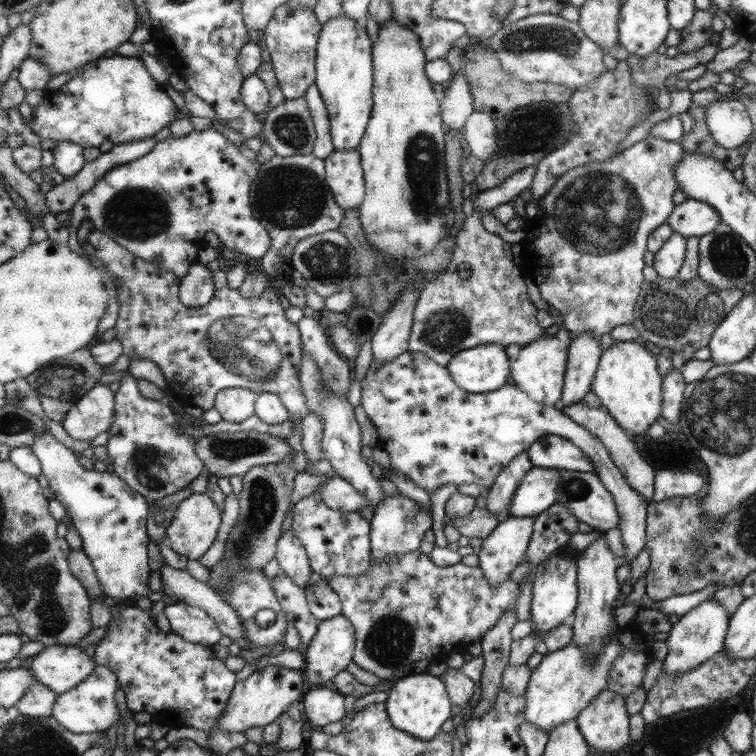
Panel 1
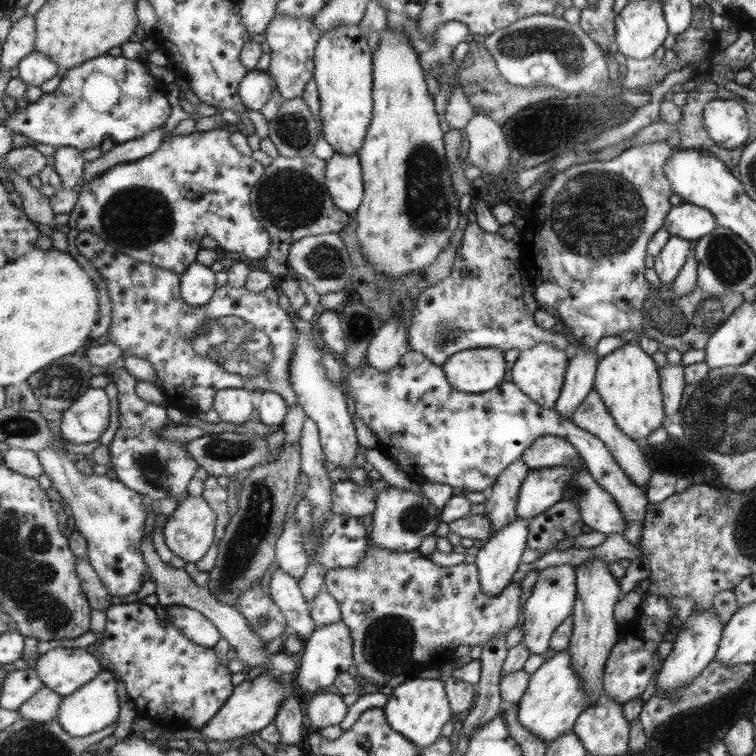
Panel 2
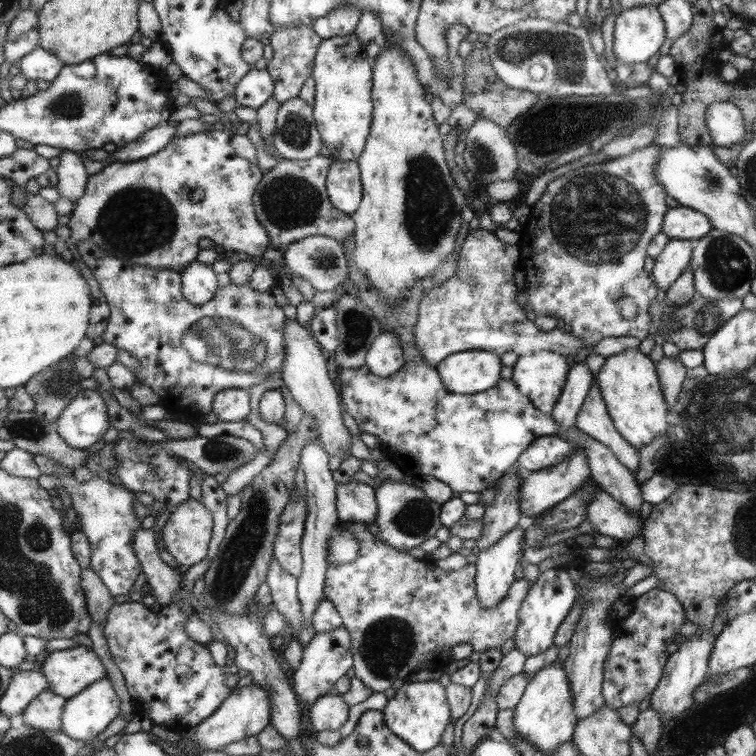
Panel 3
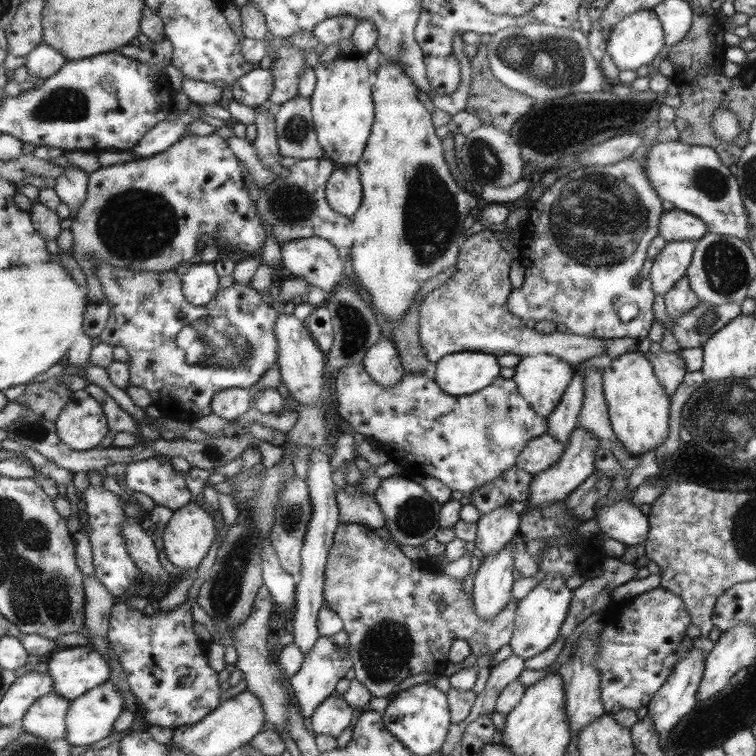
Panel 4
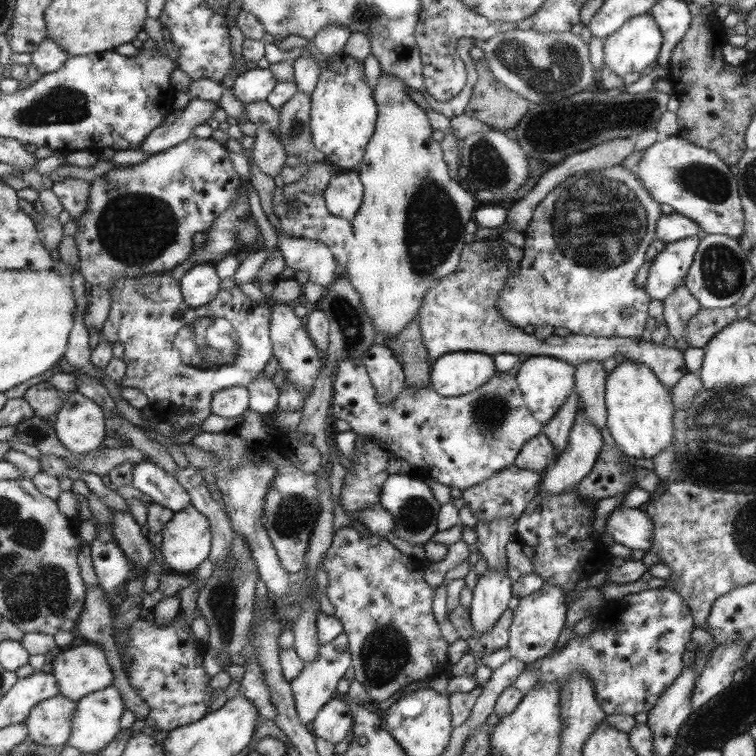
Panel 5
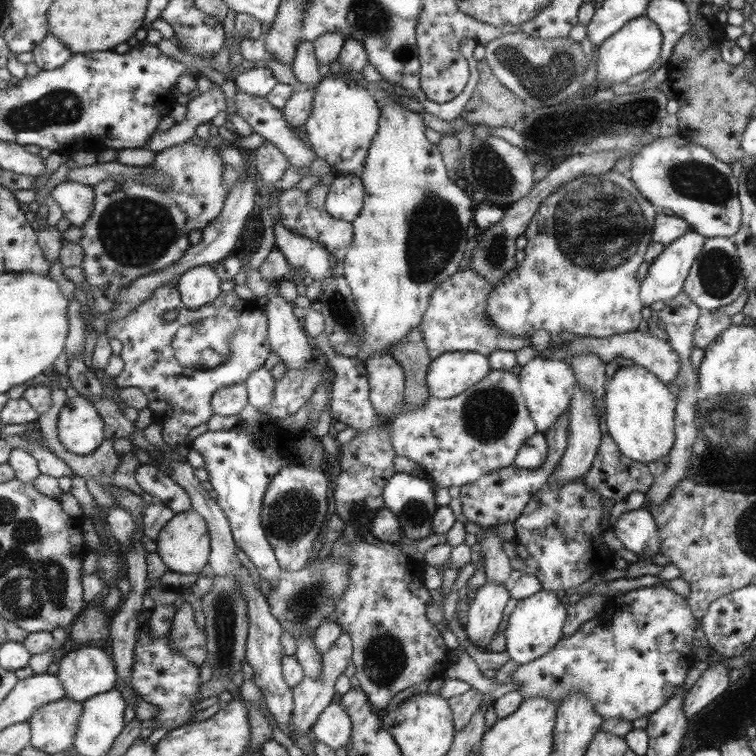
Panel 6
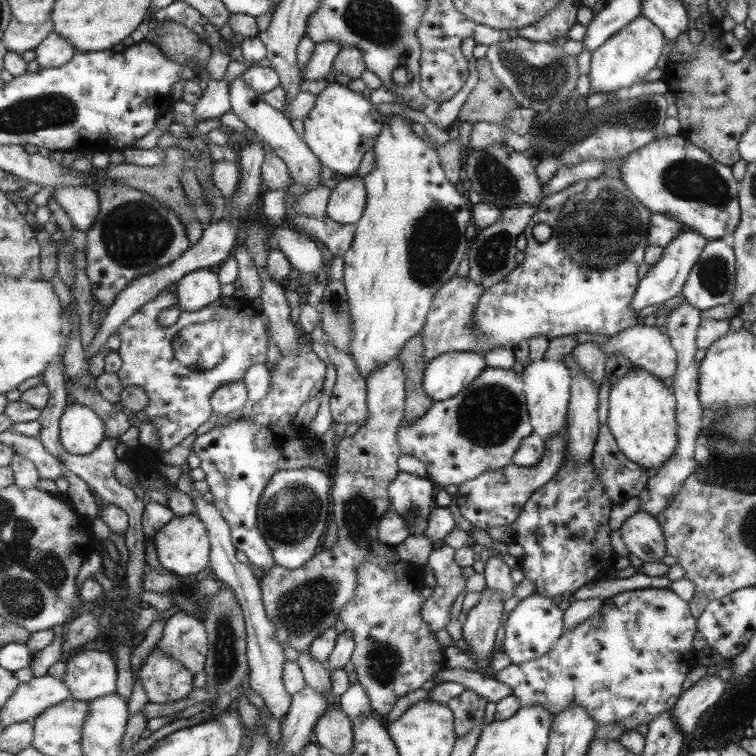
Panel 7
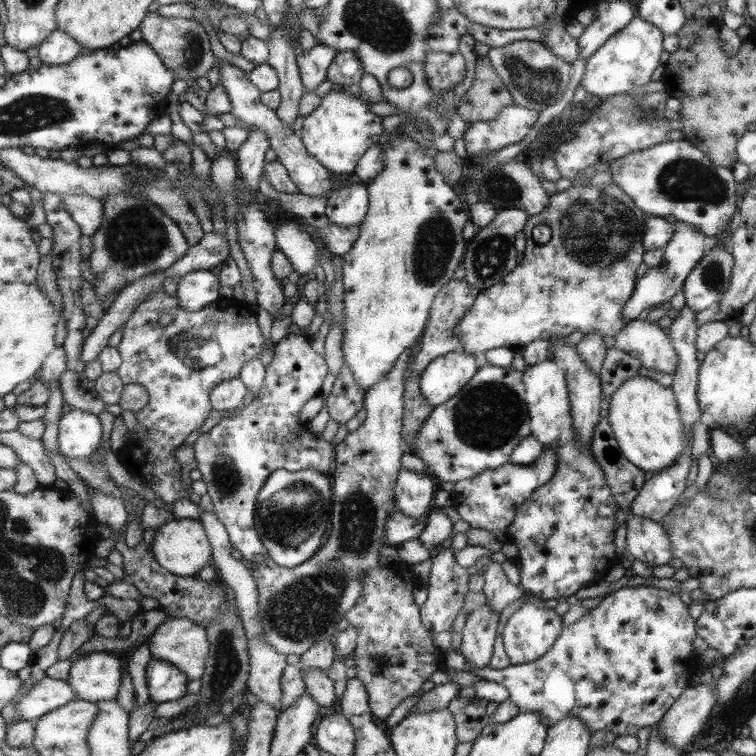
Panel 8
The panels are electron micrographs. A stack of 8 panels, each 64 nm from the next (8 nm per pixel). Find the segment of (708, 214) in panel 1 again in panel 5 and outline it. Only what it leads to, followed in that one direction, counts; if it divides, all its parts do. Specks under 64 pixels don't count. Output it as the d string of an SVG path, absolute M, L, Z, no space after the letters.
M666 210L659 219L656 239L668 244L684 240L688 236L701 237L703 236L702 229L688 217Z

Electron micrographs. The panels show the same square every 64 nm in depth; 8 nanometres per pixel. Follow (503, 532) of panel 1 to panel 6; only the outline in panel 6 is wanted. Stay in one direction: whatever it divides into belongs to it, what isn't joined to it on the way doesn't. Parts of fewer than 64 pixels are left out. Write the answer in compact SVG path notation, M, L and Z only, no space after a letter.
M487 582L477 589L477 595L469 604L467 638L475 646L489 646L495 638L504 618L506 602L512 596L510 585Z

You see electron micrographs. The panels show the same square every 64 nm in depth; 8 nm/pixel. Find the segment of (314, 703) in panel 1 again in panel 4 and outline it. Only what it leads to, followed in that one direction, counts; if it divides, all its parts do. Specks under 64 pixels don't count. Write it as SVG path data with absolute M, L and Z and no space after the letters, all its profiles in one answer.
M330 696L314 710L310 724L316 736L330 735L338 739L342 732L355 721L355 714L357 711L352 709L344 699Z

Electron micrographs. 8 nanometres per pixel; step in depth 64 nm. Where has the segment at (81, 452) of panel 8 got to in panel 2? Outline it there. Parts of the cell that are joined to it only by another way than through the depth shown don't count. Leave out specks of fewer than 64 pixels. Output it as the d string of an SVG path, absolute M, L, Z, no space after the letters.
M90 387L62 415L61 438L72 444L96 442L110 424L110 400L104 388Z

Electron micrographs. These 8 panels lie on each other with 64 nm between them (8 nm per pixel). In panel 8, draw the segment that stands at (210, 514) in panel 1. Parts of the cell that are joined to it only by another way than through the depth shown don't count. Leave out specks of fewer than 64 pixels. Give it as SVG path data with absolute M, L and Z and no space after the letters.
M190 518L174 519L171 522L162 524L157 529L155 539L151 544L151 552L156 562L168 569L168 572L183 577L198 576L200 570L210 563L212 551L210 538L207 536L202 521Z

